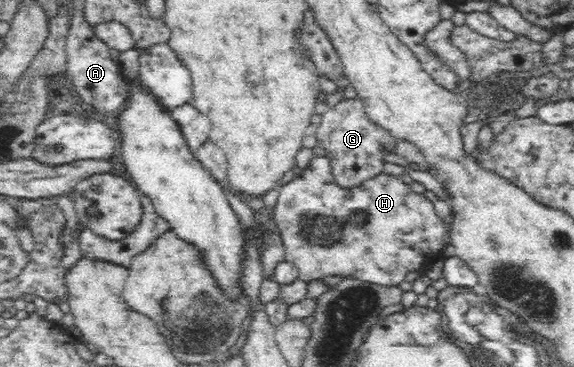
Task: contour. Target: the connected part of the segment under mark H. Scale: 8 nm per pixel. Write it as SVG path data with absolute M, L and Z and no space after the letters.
M379 174L350 189L337 183L322 183L316 175L312 177L312 183L314 185L308 185L306 177L292 179L290 183L278 187L279 194L273 205L274 223L284 245L284 260L296 265L300 280L309 283L325 277L350 277L396 287L404 283L406 275L420 275L432 263L443 258L449 222L438 216L432 201L423 194L415 193L399 177Z

